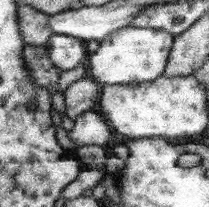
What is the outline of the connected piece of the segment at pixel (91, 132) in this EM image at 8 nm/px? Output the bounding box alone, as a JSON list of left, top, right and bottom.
[68,110,110,146]

